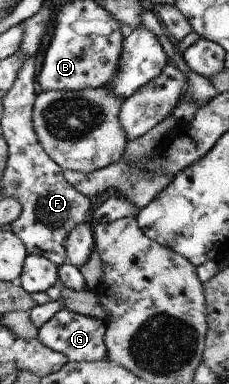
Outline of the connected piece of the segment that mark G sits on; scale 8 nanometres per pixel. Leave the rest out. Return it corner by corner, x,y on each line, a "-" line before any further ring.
62,307
52,319
39,324
38,339
51,350
64,354
68,362
93,362
107,359
107,347
104,341
106,330
105,321

